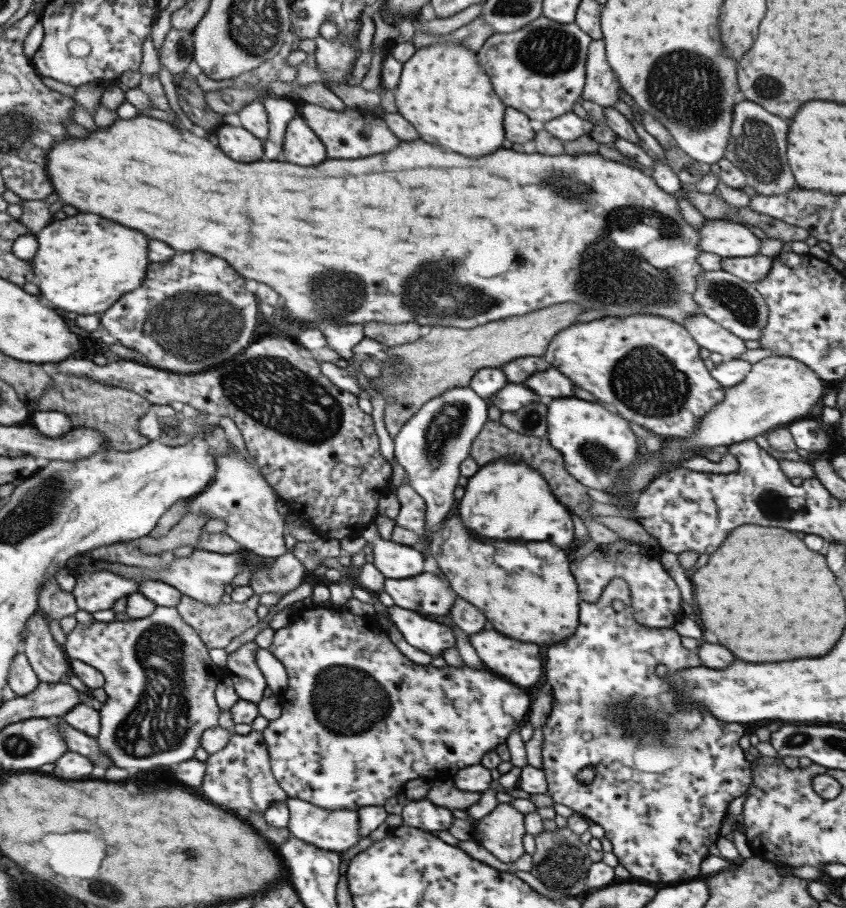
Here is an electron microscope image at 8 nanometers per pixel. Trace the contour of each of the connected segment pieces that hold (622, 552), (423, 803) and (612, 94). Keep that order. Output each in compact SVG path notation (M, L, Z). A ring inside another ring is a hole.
M617 539L611 543L598 545L591 554L585 556L580 562L575 561L572 547L571 568L577 582L577 592L580 601L585 603L597 603L601 592L613 579L623 579L629 588L630 607L632 617L643 626L649 628L672 628L679 620L683 619L683 612L679 606L682 601L679 588L669 573L663 569L660 562L660 552L653 549L644 549L640 544L629 543L623 539Z
M424 799L406 802L399 815L403 825L432 834L447 830L454 818L449 809L437 807Z
M590 40L585 58L585 81L582 98L600 107L613 107L625 92L605 60L603 40Z

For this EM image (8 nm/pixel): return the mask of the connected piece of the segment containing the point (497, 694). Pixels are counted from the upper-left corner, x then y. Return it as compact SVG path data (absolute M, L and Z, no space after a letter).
M313 604L304 608L292 608L290 619L285 627L274 630L271 644L266 648L273 657L284 667L288 676L286 689L278 696L282 707L280 716L269 721L261 731L266 744L270 771L279 786L286 792L288 798L303 800L318 808L329 811L349 809L356 812L361 806L382 806L387 798L402 792L402 787L408 780L422 778L431 780L438 772L447 772L449 776L471 765L480 764L481 757L493 751L498 744L505 743L505 738L513 728L521 727L530 710L532 695L514 684L509 684L497 678L485 668L451 668L442 663L432 663L426 666L413 664L389 641L387 632L381 630L377 623L367 622L361 616L351 615L343 607L317 607Z

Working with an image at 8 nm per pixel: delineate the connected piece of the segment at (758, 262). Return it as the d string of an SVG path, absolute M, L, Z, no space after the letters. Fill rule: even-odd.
M757 254L720 260L721 270L748 283L755 283L768 274L771 258Z

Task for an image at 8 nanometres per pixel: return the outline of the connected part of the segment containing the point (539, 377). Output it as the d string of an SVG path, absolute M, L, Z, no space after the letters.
M553 368L543 370L543 372L535 371L522 382L522 385L527 386L539 396L549 396L549 398L573 396L573 390L571 390L573 384L569 380L565 380L565 376L557 374L557 370L553 370Z

